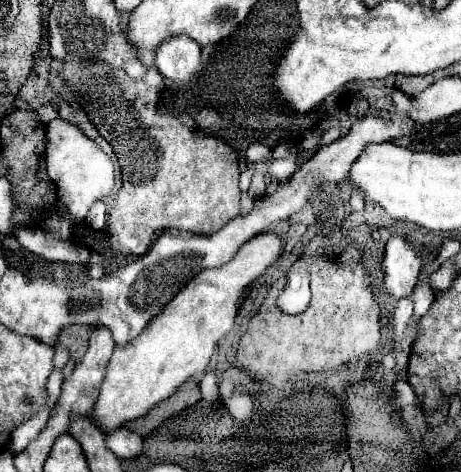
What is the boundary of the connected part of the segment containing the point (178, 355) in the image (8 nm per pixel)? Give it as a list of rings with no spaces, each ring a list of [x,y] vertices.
[[[264,232],[254,236],[240,248],[234,260],[194,276],[130,344],[116,346],[92,410],[92,418],[98,426],[110,432],[128,420],[144,416],[154,404],[172,396],[188,378],[204,374],[218,340],[234,326],[240,296],[274,264],[280,252],[282,238],[278,234]]]

